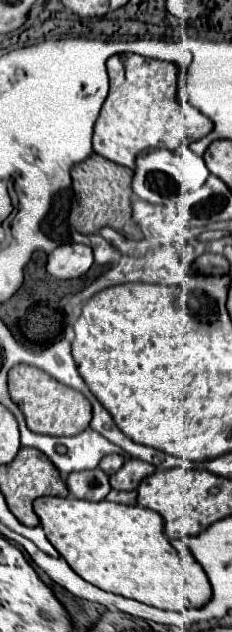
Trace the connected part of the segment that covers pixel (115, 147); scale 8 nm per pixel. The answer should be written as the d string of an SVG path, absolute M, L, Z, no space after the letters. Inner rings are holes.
M117 54L107 60L109 74L109 96L99 112L99 118L93 128L93 150L103 158L123 164L127 168L135 168L135 158L145 148L167 148L177 150L181 144L191 144L203 136L207 136L213 128L213 122L203 116L199 110L181 106L177 100L177 66L163 60L153 60L137 54Z

